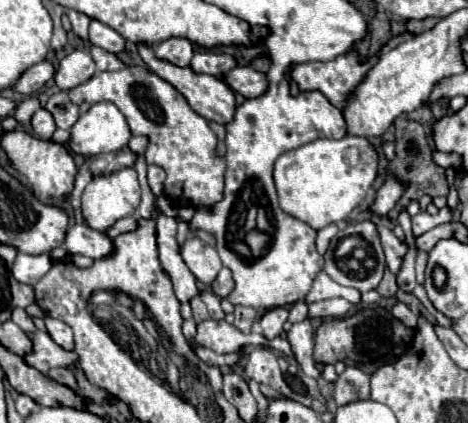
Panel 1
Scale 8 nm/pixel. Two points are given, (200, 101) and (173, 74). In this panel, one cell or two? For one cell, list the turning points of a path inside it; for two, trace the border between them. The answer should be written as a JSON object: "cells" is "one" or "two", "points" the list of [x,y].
{"cells":"one","points":[[198,93]]}

